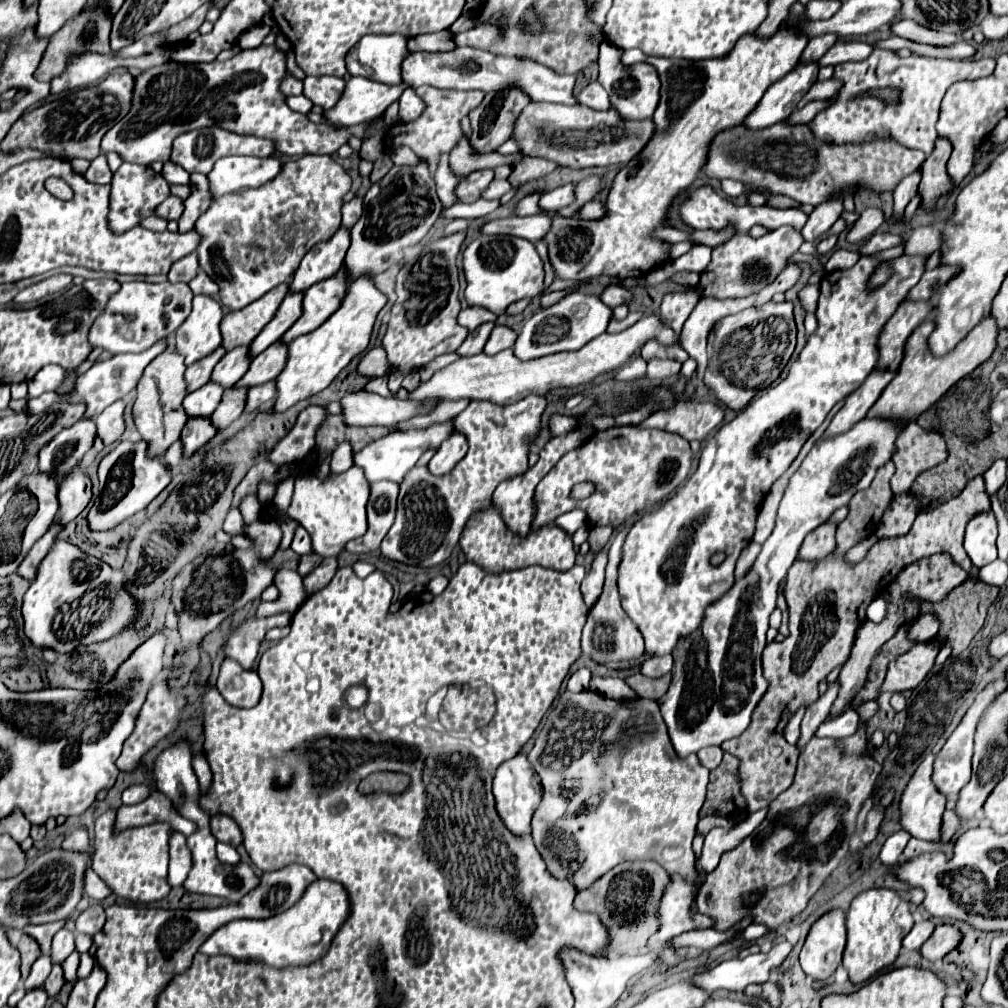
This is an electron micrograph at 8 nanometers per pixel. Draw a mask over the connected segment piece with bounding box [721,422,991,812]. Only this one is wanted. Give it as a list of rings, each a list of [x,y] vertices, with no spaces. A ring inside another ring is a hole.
[[[911,422],[897,438],[897,454],[893,456],[893,462],[881,466],[871,486],[857,492],[849,502],[849,516],[839,524],[837,548],[833,556],[827,556],[819,562],[797,560],[789,568],[785,600],[789,604],[791,634],[783,642],[771,642],[765,646],[763,674],[769,680],[769,690],[755,708],[749,730],[721,744],[725,752],[739,758],[739,782],[741,794],[747,800],[747,812],[767,808],[771,800],[775,800],[783,790],[791,786],[799,748],[787,744],[787,740],[783,738],[783,728],[801,706],[811,706],[819,698],[819,680],[829,676],[835,666],[845,664],[853,646],[855,632],[863,622],[865,608],[877,596],[877,590],[887,588],[907,564],[937,552],[948,552],[955,558],[963,558],[963,568],[969,572],[969,576],[977,576],[979,570],[973,568],[963,550],[963,534],[969,518],[973,518],[981,510],[991,508],[983,476],[969,480],[969,484],[961,490],[959,496],[953,496],[953,500],[921,512],[915,518],[913,528],[905,536],[875,542],[869,548],[867,556],[857,564],[849,564],[845,560],[845,554],[849,548],[853,548],[853,544],[873,534],[875,522],[879,522],[879,514],[883,514],[893,500],[893,492],[907,492],[921,472],[933,468],[945,458],[947,446],[943,436],[933,430],[923,430],[921,426]]]

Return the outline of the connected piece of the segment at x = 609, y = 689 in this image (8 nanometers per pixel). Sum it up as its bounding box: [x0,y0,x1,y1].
[589,676,637,700]

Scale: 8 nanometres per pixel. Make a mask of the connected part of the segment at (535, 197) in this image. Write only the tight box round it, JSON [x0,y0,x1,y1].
[513,192,543,216]

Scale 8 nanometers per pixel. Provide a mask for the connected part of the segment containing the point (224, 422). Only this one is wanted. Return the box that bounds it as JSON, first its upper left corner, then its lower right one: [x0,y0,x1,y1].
[211,388,249,430]

